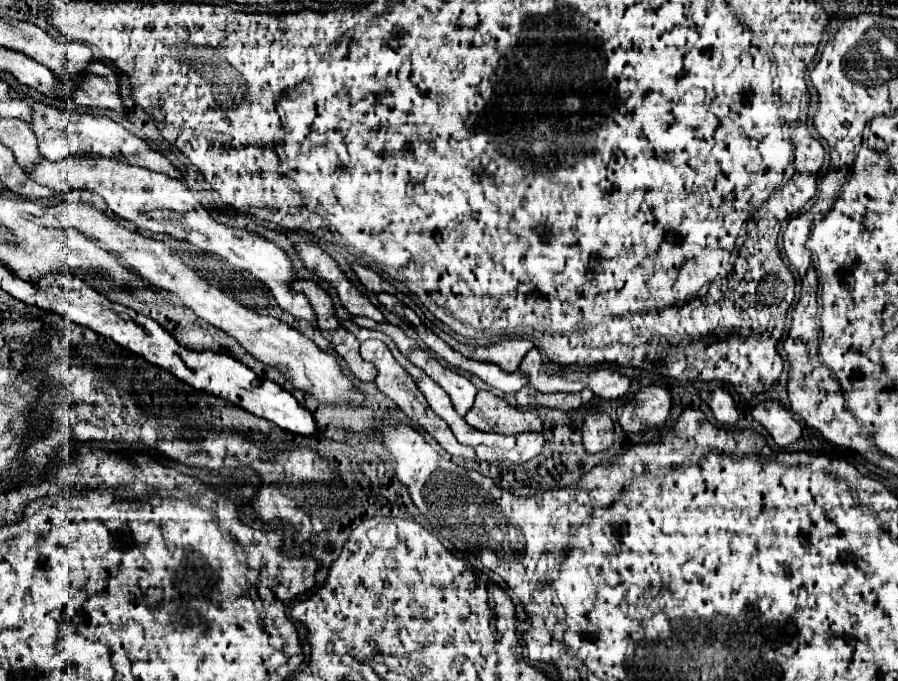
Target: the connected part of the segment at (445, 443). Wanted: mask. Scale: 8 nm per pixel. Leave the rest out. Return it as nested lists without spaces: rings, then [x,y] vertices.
[[[369,339],[369,341],[361,343],[361,355],[363,355],[365,361],[371,361],[373,365],[377,365],[379,375],[377,375],[375,383],[377,383],[377,387],[379,387],[379,391],[381,391],[383,395],[387,395],[389,399],[393,399],[395,405],[397,405],[397,407],[399,407],[411,421],[419,423],[421,429],[425,429],[429,435],[433,435],[433,437],[439,441],[439,445],[441,445],[447,453],[451,453],[453,457],[469,459],[469,447],[463,447],[461,443],[455,441],[453,431],[449,429],[449,425],[447,425],[441,417],[437,417],[437,415],[433,413],[433,409],[429,407],[427,399],[423,397],[423,393],[419,391],[417,383],[413,381],[413,377],[411,377],[411,375],[409,375],[409,373],[395,361],[395,357],[391,355],[391,351],[387,349],[387,345],[385,345],[383,341],[379,341],[379,339]]]

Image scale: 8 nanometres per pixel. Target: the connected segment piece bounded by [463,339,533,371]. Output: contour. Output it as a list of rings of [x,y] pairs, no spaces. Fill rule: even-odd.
[[[515,339],[515,341],[503,341],[503,343],[487,345],[487,347],[473,347],[463,353],[475,361],[489,361],[489,363],[501,365],[501,369],[505,369],[505,371],[517,371],[523,357],[531,349],[533,349],[531,341]]]

